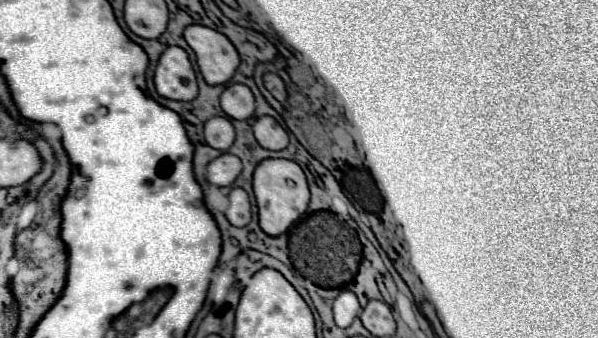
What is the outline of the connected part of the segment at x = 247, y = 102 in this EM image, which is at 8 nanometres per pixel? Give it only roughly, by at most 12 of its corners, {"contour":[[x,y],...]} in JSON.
{"contour":[[230,84],[220,106],[230,120],[254,114],[254,96],[244,84]]}

